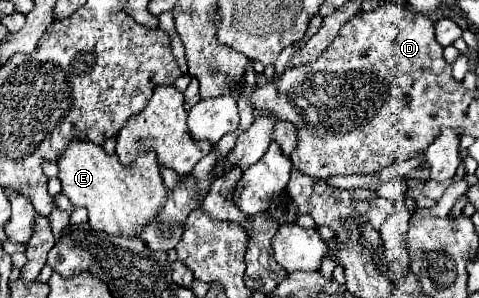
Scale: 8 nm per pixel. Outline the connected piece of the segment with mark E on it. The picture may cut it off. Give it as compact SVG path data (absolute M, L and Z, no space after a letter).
M71 141L59 155L57 167L63 193L75 207L85 207L89 211L89 225L95 231L137 237L143 225L151 223L167 201L167 187L159 175L153 149L139 153L135 163L121 165L119 157L115 153L105 153L101 145L91 141Z

